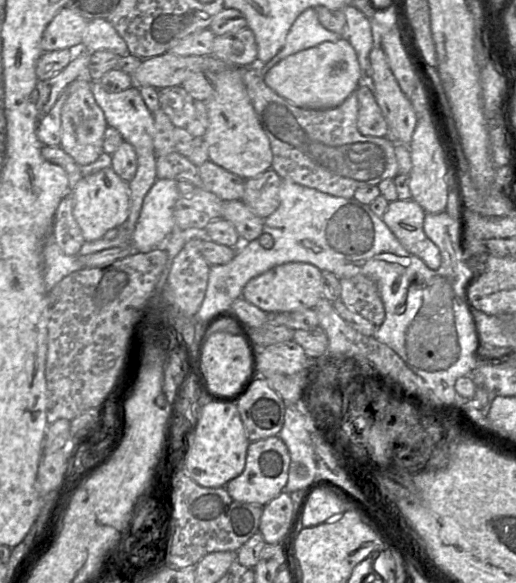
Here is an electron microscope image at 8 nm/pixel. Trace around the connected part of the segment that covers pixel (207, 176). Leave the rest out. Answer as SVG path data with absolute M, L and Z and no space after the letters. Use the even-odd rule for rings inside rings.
M211 161L198 166L205 189L222 201L241 200L245 190L245 179L235 175Z

